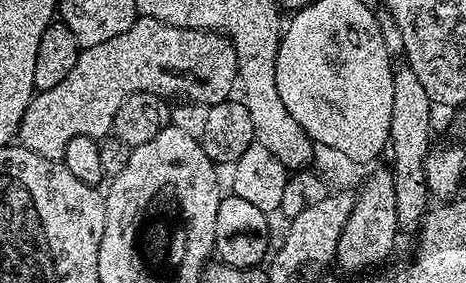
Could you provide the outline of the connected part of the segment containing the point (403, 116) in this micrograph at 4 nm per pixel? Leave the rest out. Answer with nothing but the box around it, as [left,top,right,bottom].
[390,67,434,231]

